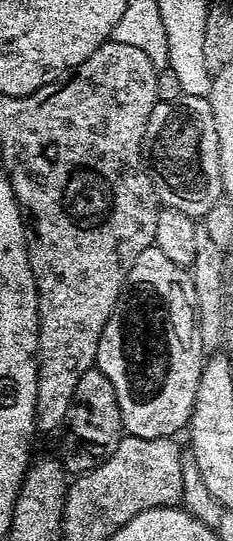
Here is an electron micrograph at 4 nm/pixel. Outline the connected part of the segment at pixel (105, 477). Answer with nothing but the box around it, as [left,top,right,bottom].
[99,435,184,523]

